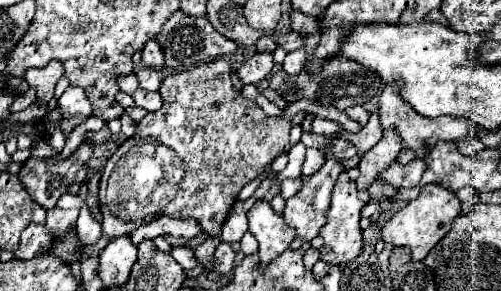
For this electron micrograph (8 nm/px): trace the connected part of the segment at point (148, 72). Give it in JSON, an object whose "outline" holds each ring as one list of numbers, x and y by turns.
{"outline":[[141,66,135,70,135,76,139,80,139,88,143,88,143,90,159,90,159,86,161,86,161,76,153,68]]}

